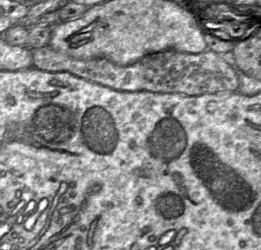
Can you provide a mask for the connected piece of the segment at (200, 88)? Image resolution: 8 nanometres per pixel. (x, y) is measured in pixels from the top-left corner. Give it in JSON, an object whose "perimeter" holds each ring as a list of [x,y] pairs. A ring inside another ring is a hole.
{"perimeter":[[[46,45],[32,49],[32,58],[33,68],[47,72],[69,72],[119,91],[150,91],[197,96],[222,91],[237,91],[239,88],[239,77],[236,71],[220,54],[212,50],[198,54],[164,50],[149,54],[131,65],[119,66],[102,58],[87,60],[71,58]]]}

